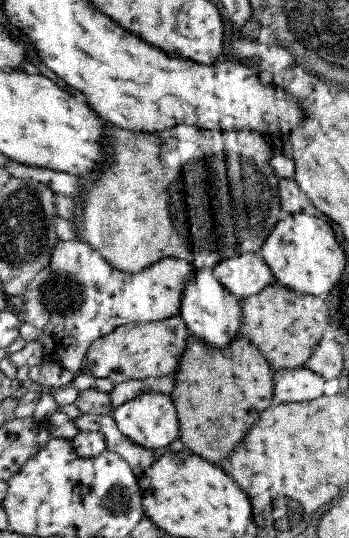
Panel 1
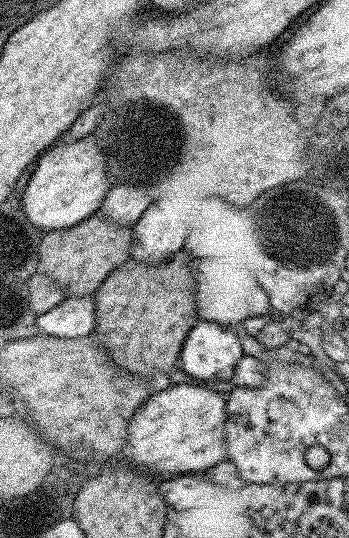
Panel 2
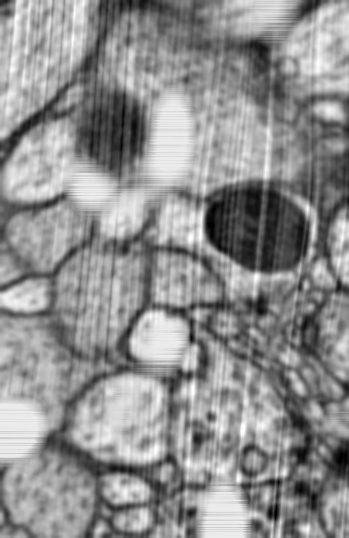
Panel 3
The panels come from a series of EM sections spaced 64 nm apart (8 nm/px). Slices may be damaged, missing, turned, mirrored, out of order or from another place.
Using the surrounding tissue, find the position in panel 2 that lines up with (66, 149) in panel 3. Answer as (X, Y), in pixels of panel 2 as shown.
(95, 166)

